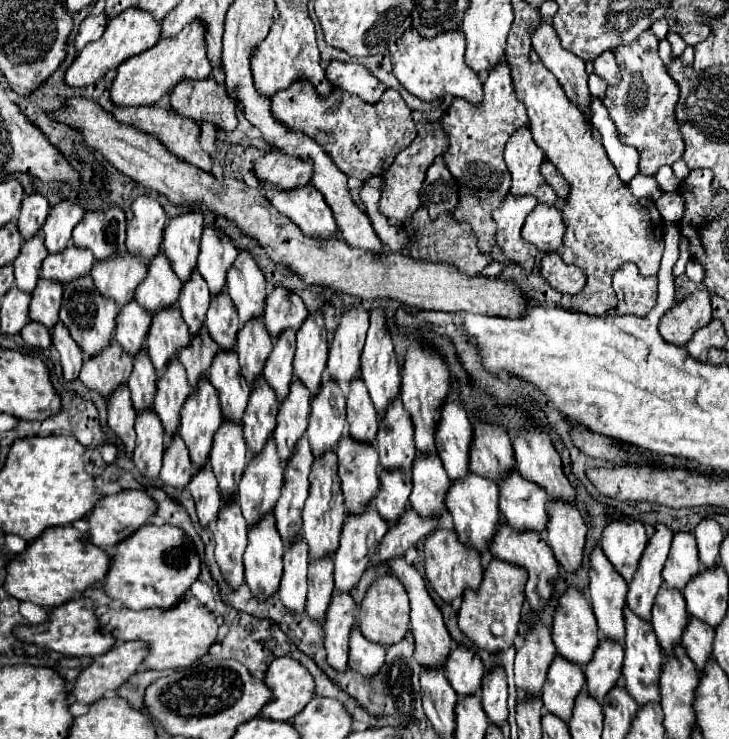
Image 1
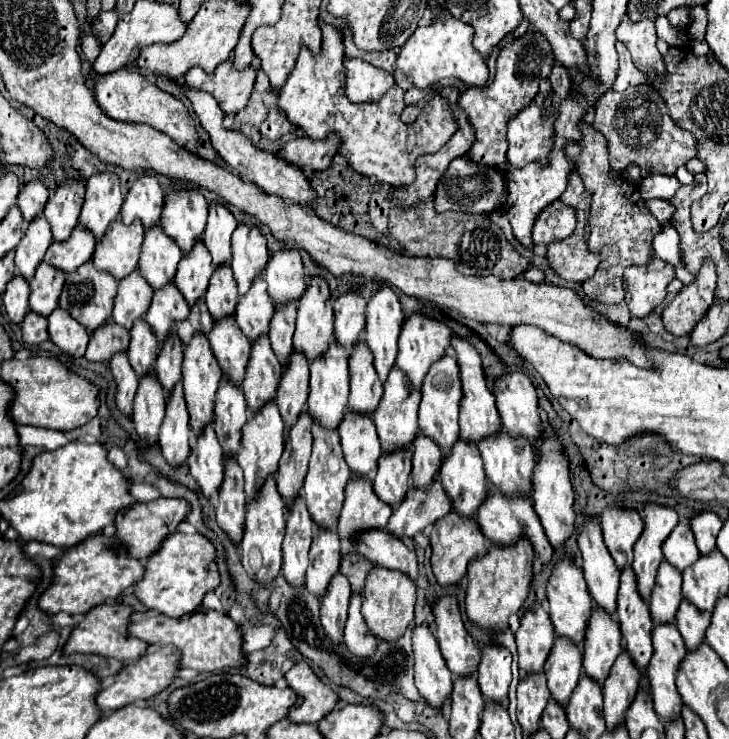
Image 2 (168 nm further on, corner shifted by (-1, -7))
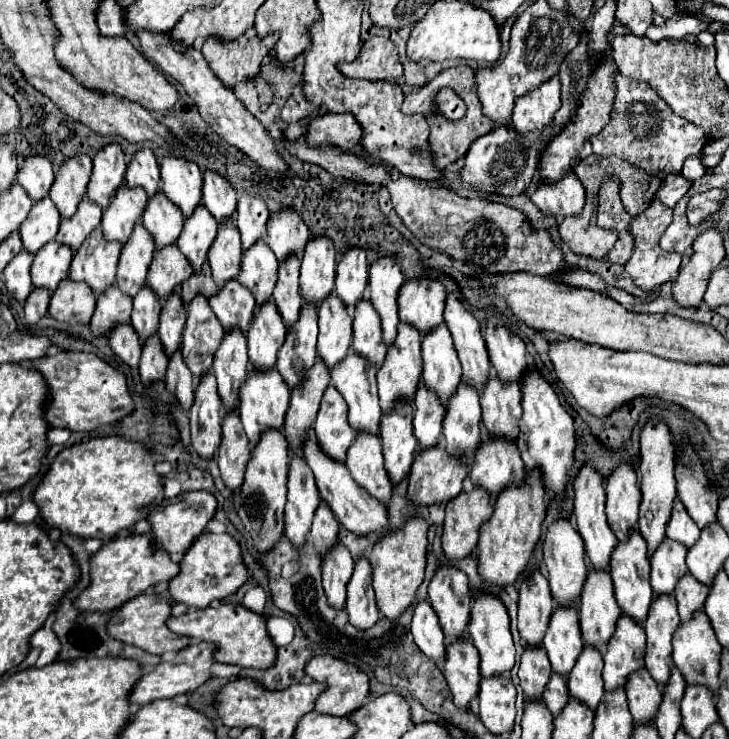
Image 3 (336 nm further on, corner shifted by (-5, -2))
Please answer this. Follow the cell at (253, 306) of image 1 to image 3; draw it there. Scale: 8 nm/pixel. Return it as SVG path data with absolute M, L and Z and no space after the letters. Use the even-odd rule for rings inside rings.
M242 195L238 199L236 225L238 225L240 235L242 235L242 249L254 245L256 239L266 235L268 217L270 217L270 211L268 211L268 205L262 197Z

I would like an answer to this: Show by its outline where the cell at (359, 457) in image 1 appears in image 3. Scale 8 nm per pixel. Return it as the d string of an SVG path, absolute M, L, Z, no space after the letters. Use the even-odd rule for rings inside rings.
M350 351L340 363L338 367L334 367L332 371L332 383L334 387L344 395L346 403L348 403L348 423L356 429L356 431L370 431L370 433L378 433L378 423L382 417L382 409L378 405L378 391L376 391L376 371L378 367L374 363L370 363L368 359L364 359L362 355L356 355L354 351Z

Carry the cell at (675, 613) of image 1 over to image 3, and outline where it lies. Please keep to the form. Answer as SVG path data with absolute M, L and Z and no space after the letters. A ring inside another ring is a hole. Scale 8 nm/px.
M668 537L650 555L650 583L656 595L670 595L682 575L686 575L686 547Z

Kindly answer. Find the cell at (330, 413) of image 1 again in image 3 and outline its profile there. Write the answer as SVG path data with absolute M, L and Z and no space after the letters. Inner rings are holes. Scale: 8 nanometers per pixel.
M334 293L318 305L318 327L318 355L330 369L334 369L334 365L348 353L352 341L352 317Z

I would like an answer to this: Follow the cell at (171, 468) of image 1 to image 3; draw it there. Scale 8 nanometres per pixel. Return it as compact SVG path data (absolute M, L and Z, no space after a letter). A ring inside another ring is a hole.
M174 351L168 359L168 369L166 369L166 385L168 391L176 395L180 405L188 411L190 403L194 401L194 377L190 369L186 367L182 359L182 351Z

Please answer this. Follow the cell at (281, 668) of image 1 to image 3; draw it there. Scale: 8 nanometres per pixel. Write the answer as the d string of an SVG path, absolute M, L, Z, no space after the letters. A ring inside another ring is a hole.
M330 655L314 657L306 665L306 675L310 675L318 683L326 683L328 685L328 691L324 691L318 697L318 703L316 703L316 711L318 713L346 717L350 713L354 713L356 709L360 709L364 705L366 697L370 695L370 679L368 679L368 675L360 667L356 667L352 663L346 663L344 659L336 659L336 657L330 657Z

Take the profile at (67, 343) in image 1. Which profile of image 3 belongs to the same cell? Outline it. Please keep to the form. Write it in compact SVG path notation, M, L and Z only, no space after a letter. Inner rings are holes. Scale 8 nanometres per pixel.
M70 277L62 279L52 293L48 313L58 321L84 323L90 321L96 305L96 295L86 283L74 283Z

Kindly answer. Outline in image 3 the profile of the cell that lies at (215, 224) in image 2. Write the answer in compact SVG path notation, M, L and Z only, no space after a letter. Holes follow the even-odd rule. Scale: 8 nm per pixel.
M204 171L204 187L202 187L202 203L208 211L220 221L224 217L232 217L236 211L236 191L232 183L216 171Z

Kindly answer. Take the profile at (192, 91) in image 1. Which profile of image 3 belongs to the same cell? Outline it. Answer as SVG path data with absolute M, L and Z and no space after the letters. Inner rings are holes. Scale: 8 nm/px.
M246 33L238 39L206 39L202 53L210 63L210 69L218 75L218 79L230 87L238 81L258 75L262 59L278 41L278 33L270 33L266 37L248 37Z

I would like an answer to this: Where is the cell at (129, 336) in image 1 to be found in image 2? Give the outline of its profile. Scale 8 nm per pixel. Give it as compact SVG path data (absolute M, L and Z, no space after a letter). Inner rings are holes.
M138 272L134 276L128 276L126 280L120 280L112 320L122 328L132 330L134 322L142 318L150 308L152 296L152 288L146 284L146 280L142 280L142 276L138 276Z

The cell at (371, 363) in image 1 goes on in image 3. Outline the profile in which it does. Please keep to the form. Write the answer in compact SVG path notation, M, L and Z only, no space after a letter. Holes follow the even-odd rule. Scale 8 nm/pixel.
M396 255L376 257L376 261L370 265L368 297L372 299L374 309L382 317L384 341L388 345L394 341L396 327L400 323L396 299L398 299L398 291L402 283L404 283L404 273L400 271L400 265L396 263Z

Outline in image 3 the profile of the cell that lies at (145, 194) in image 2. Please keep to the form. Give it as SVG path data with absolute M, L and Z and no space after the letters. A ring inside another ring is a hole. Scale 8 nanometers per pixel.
M144 147L134 153L124 179L128 187L144 187L148 197L160 191L160 167L152 149Z

